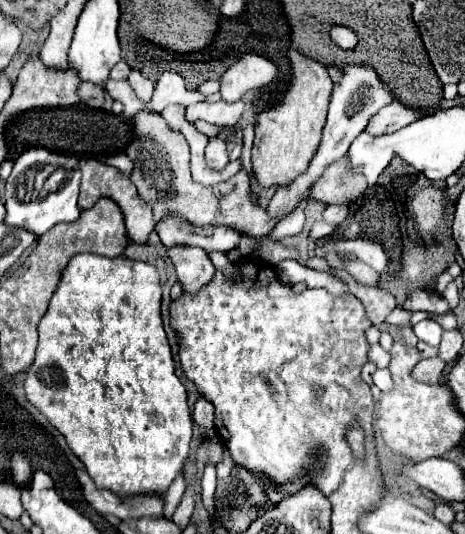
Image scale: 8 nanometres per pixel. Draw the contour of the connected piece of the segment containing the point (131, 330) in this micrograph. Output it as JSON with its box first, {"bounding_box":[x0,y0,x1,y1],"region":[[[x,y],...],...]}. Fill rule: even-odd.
{"bounding_box":[25,254,193,496],"region":[[[79,254],[73,256],[69,266],[65,268],[61,282],[55,290],[55,296],[49,304],[47,314],[39,322],[39,346],[35,352],[35,362],[27,372],[25,392],[29,402],[47,416],[47,420],[65,436],[67,446],[73,454],[85,464],[89,476],[97,486],[105,486],[117,496],[133,496],[133,494],[151,494],[165,496],[171,482],[185,470],[189,460],[189,442],[193,434],[193,420],[187,406],[187,390],[183,382],[175,376],[175,364],[171,356],[171,348],[161,322],[161,286],[157,270],[147,262],[137,262],[129,258],[105,258],[99,254]]]}

